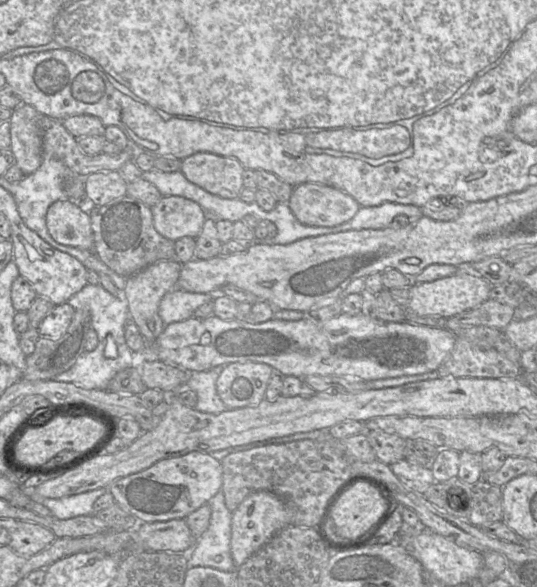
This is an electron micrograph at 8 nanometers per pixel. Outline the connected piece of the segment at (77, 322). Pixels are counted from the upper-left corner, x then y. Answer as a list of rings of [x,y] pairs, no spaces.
[[[76,309],[66,333],[59,339],[41,337],[35,350],[26,357],[26,367],[21,375],[25,380],[53,380],[53,378],[69,370],[85,350],[85,333],[91,328],[91,316],[88,310]]]

